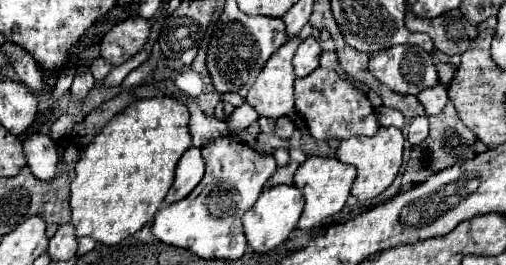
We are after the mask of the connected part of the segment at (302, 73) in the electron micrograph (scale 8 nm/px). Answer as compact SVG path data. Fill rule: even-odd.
M313 37L305 39L305 41L299 45L299 49L297 49L295 57L293 57L295 75L297 75L297 77L307 77L311 71L315 71L315 69L319 67L319 55L321 55L319 43L317 43Z

